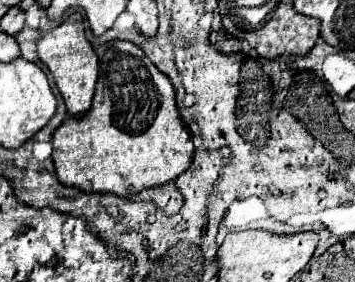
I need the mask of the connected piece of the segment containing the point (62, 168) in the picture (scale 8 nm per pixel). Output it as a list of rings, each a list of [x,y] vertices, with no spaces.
[[[110,40],[102,46],[102,52],[98,54],[98,58],[102,60],[102,74],[98,76],[98,84],[96,84],[96,96],[92,100],[92,106],[86,114],[82,116],[70,116],[66,118],[52,134],[52,162],[54,162],[54,168],[56,168],[56,176],[62,184],[66,186],[76,186],[84,192],[110,192],[110,194],[116,194],[116,196],[132,196],[132,194],[138,194],[140,190],[144,188],[152,188],[152,186],[160,186],[160,184],[166,184],[168,180],[174,180],[178,178],[184,170],[188,170],[190,166],[190,158],[192,158],[192,152],[194,152],[194,144],[192,144],[192,136],[190,136],[190,130],[186,130],[186,124],[184,120],[180,118],[180,112],[178,112],[178,106],[176,106],[176,90],[170,82],[170,78],[166,74],[162,74],[150,60],[148,56],[142,52],[140,46],[132,44],[132,42],[126,42],[126,40]]]

